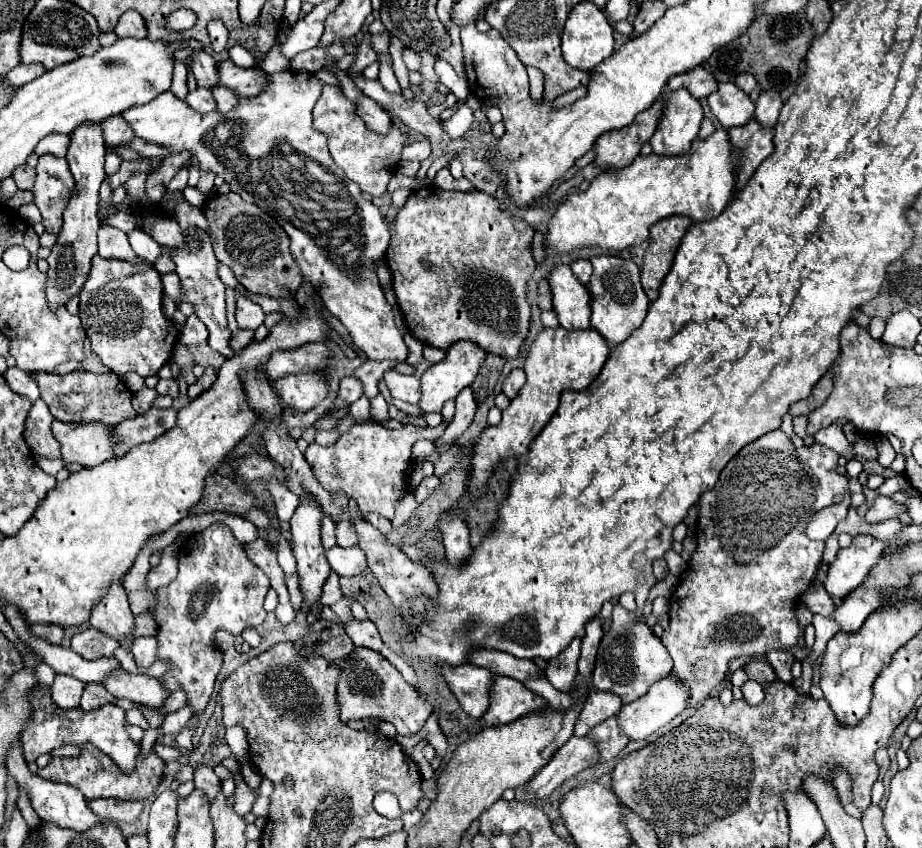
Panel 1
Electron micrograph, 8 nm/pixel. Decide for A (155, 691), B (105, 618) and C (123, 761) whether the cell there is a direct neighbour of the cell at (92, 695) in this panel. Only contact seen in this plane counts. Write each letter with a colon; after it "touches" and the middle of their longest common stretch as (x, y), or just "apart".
A: touches (108, 691)
B: apart
C: touches (95, 707)

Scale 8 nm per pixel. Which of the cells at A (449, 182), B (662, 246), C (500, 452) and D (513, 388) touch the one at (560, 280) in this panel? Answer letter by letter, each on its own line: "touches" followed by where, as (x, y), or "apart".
A: apart
B: apart
C: touches (572, 329)
D: apart

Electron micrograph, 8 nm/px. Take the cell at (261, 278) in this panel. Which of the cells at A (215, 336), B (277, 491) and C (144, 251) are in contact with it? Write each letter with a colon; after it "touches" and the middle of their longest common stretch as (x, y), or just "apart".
A: touches (213, 248)
B: apart
C: apart

